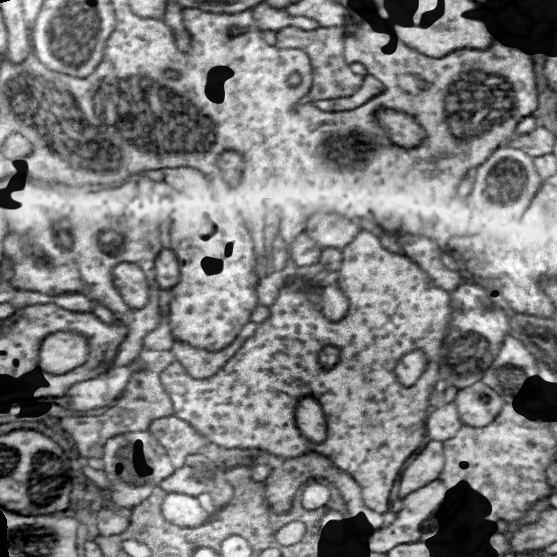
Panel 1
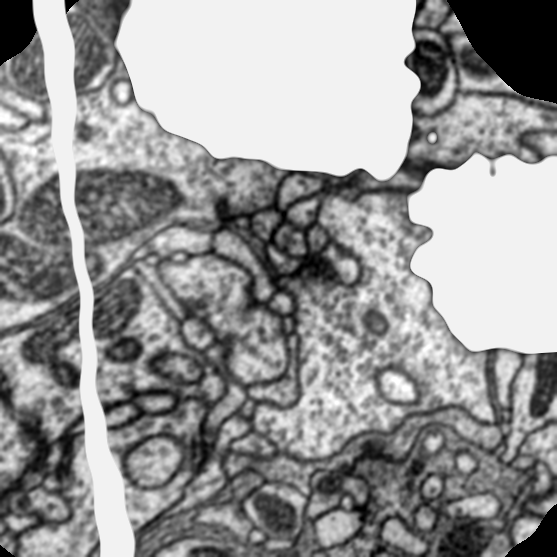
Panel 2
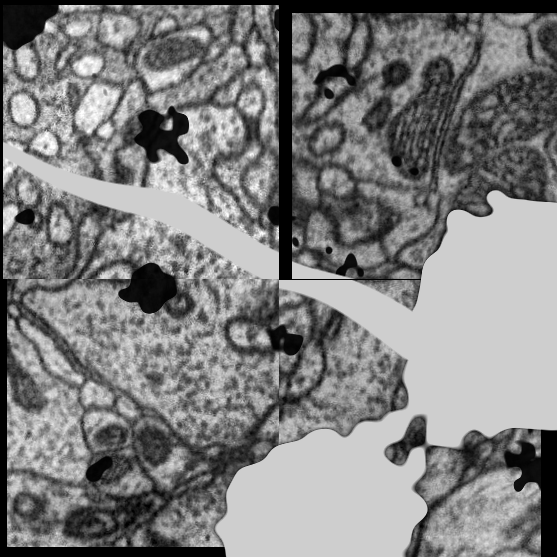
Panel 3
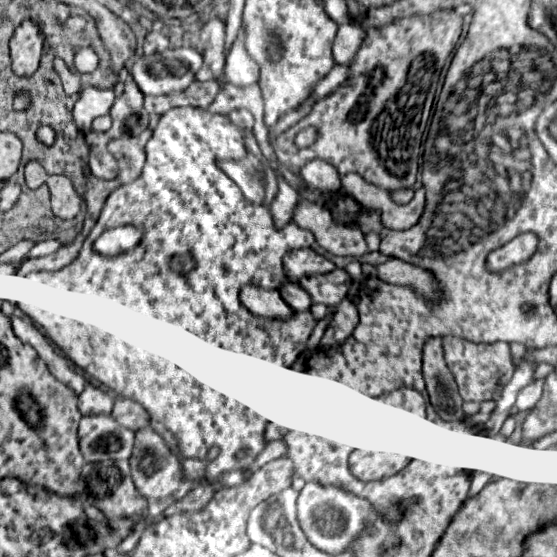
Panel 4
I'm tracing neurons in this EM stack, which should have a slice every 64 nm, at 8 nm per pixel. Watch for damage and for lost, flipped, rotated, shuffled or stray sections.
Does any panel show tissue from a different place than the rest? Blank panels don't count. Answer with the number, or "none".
none

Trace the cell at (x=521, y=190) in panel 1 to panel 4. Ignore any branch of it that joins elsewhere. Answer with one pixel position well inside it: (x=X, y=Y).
(x=274, y=524)

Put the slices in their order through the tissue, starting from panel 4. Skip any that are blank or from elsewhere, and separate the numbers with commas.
4, 3, 2, 1

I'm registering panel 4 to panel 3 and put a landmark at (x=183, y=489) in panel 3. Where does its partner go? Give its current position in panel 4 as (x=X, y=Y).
(x=177, y=506)

